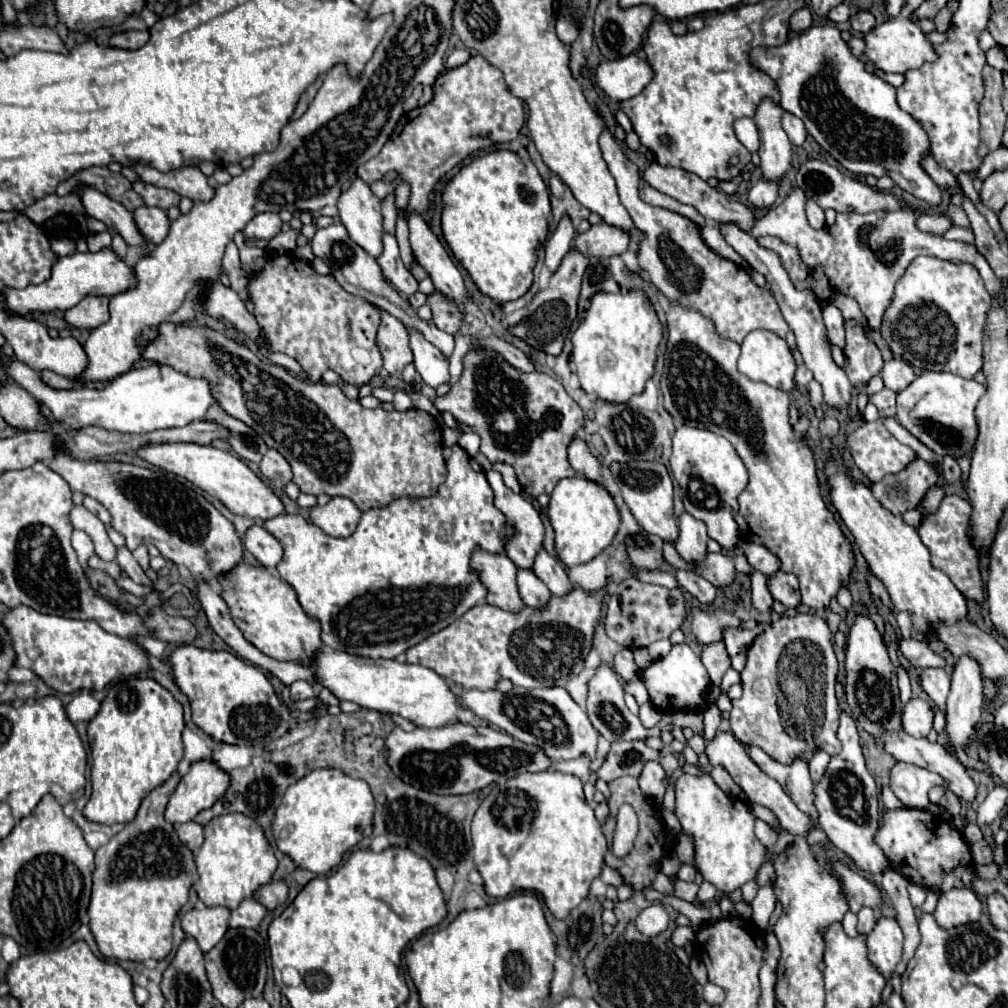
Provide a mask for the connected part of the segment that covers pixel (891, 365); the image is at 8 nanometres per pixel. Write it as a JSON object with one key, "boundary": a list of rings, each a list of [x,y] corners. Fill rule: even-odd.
{"boundary":[[[893,357],[883,365],[881,377],[885,381],[885,387],[897,393],[897,391],[903,391],[915,379],[915,373],[907,361],[903,361],[901,357]]]}

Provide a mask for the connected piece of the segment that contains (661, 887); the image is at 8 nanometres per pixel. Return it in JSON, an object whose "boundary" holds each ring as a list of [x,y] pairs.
{"boundary":[[[659,873],[653,881],[653,889],[657,889],[663,895],[673,895],[673,881],[669,877],[665,877],[663,873]]]}

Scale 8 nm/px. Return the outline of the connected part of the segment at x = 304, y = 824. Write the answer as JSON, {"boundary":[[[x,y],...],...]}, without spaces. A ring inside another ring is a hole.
{"boundary":[[[313,769],[291,785],[273,821],[273,837],[277,847],[289,855],[297,867],[313,873],[329,873],[343,855],[355,847],[367,831],[371,831],[375,799],[363,779],[345,775],[341,769]]]}

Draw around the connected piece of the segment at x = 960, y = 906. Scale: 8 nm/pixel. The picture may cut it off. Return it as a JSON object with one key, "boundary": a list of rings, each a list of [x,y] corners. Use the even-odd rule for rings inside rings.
{"boundary":[[[951,889],[939,895],[937,909],[933,913],[939,927],[959,927],[979,921],[983,911],[981,901],[969,889]]]}

